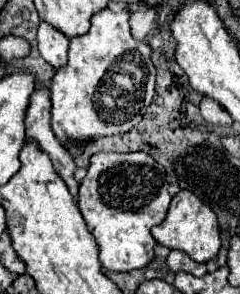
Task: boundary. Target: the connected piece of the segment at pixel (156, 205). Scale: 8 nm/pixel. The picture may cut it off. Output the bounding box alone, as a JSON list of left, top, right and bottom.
[79,153,171,271]

